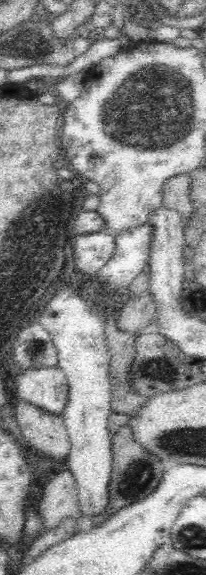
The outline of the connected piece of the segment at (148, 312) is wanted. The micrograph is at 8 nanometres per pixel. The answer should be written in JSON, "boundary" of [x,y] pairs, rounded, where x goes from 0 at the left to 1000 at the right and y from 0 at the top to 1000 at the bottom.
{"boundary":[[[723,508],[689,515],[631,517],[602,532],[587,532],[558,553],[558,565],[592,577],[670,581],[752,557],[752,532]]]}

